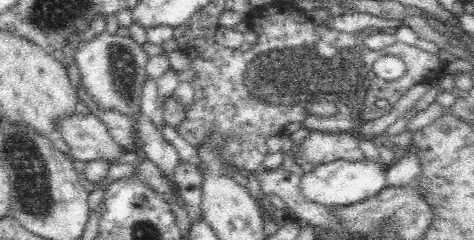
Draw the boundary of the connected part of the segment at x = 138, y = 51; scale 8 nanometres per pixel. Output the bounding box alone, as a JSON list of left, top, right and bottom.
[75,31,148,118]

